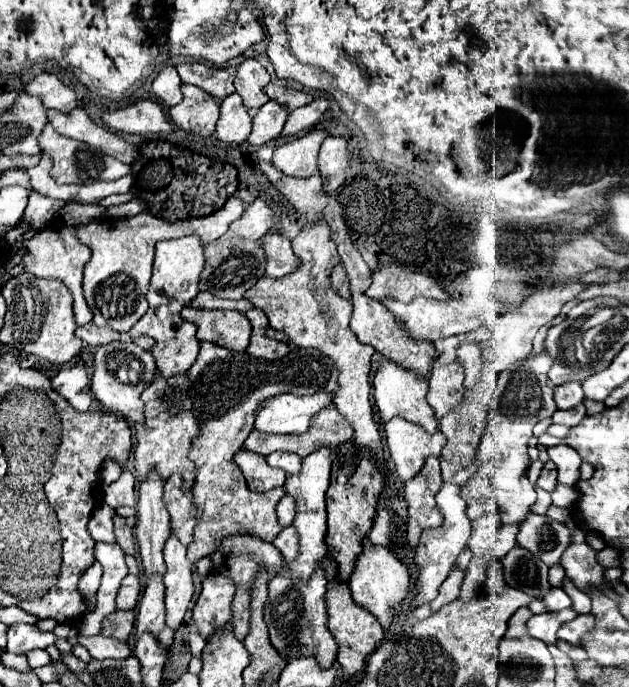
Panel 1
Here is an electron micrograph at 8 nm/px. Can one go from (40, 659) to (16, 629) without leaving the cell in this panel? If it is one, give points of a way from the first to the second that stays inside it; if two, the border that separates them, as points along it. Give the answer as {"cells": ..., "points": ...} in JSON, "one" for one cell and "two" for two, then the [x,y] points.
{"cells":"two","points":[[26,655],[30,653],[30,651],[36,649],[46,650]]}

